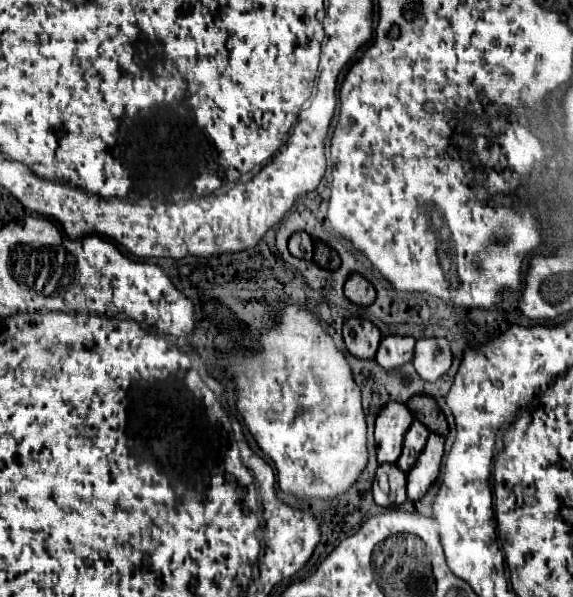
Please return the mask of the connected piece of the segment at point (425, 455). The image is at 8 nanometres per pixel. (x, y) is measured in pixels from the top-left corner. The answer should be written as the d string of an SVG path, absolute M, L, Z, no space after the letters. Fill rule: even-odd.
M430 434L424 452L420 454L416 466L406 474L408 476L408 500L416 502L424 498L428 488L436 482L440 474L440 462L444 454L444 438Z

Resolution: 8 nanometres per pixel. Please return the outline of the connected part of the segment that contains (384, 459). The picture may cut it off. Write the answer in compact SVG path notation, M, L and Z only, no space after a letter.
M386 404L380 410L380 416L376 418L376 430L374 440L378 446L378 464L396 462L402 452L402 440L412 424L412 416L406 408L406 404Z

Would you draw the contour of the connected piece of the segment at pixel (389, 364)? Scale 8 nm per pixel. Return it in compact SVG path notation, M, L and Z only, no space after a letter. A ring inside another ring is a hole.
M386 336L382 338L376 354L376 362L384 370L396 370L414 358L414 338L412 336Z

